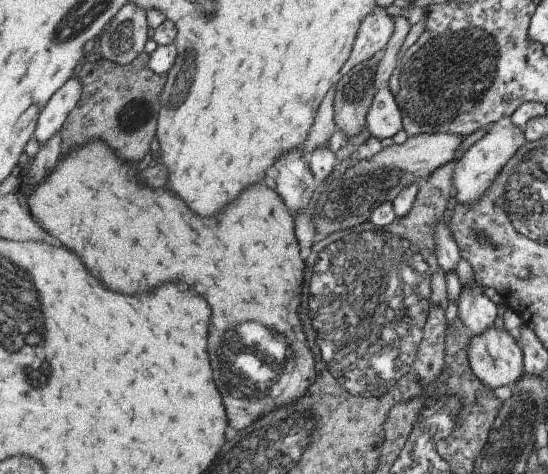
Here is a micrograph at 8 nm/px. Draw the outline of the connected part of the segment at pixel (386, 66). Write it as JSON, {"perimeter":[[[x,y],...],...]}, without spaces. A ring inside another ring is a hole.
{"perimeter":[[[395,17],[395,23],[397,23],[397,31],[395,31],[389,47],[385,49],[383,61],[379,63],[379,73],[377,73],[377,85],[379,85],[379,87],[377,87],[377,89],[381,89],[381,87],[385,89],[385,87],[391,85],[389,81],[391,81],[395,69],[399,67],[397,55],[399,55],[403,43],[405,43],[405,37],[407,37],[409,31],[411,31],[411,25],[409,25],[409,21],[407,21],[405,17]]]}

